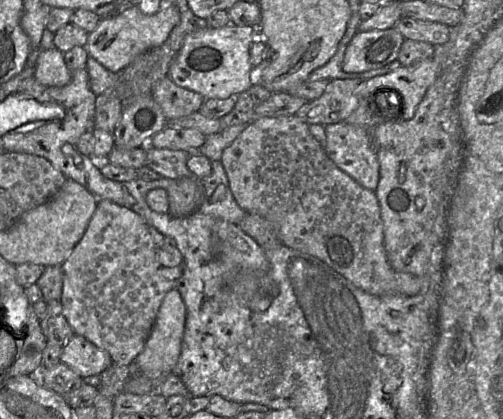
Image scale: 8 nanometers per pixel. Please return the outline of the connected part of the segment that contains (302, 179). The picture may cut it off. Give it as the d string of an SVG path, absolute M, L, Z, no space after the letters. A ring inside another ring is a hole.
M296 115L278 116L278 117L261 117L248 123L245 130L227 147L222 154L221 162L226 171L230 189L239 204L247 213L259 215L266 219L280 239L280 241L295 250L310 254L324 261L336 272L344 276L357 287L373 295L399 294L404 296L414 296L421 289L421 280L410 273L396 271L390 264L385 246L384 246L384 229L380 214L380 206L374 191L366 189L358 184L344 171L339 169L336 164L329 158L325 149L319 144L309 130L307 122Z

